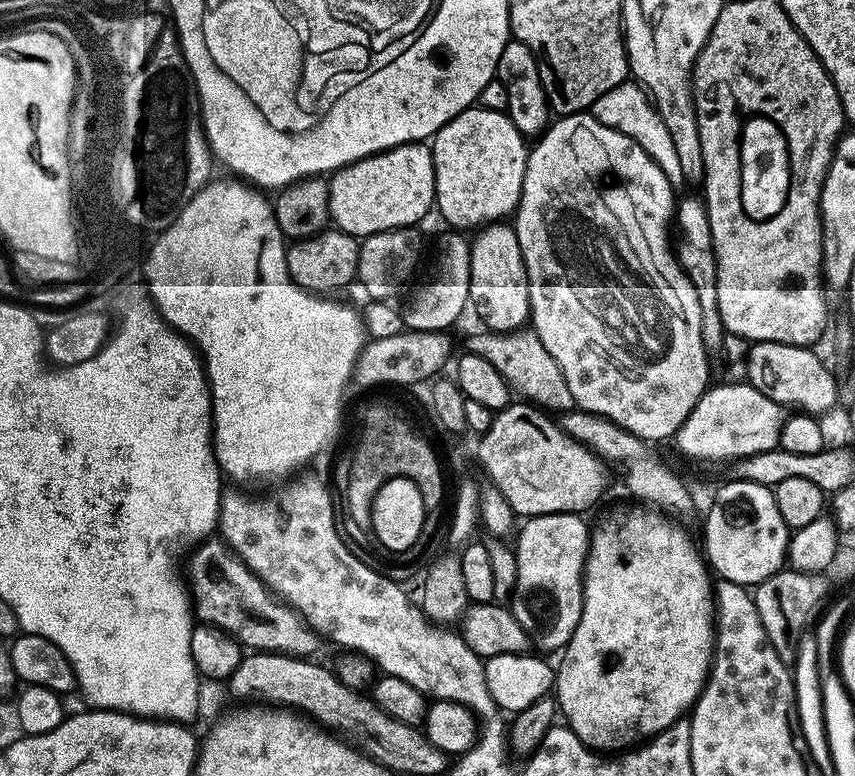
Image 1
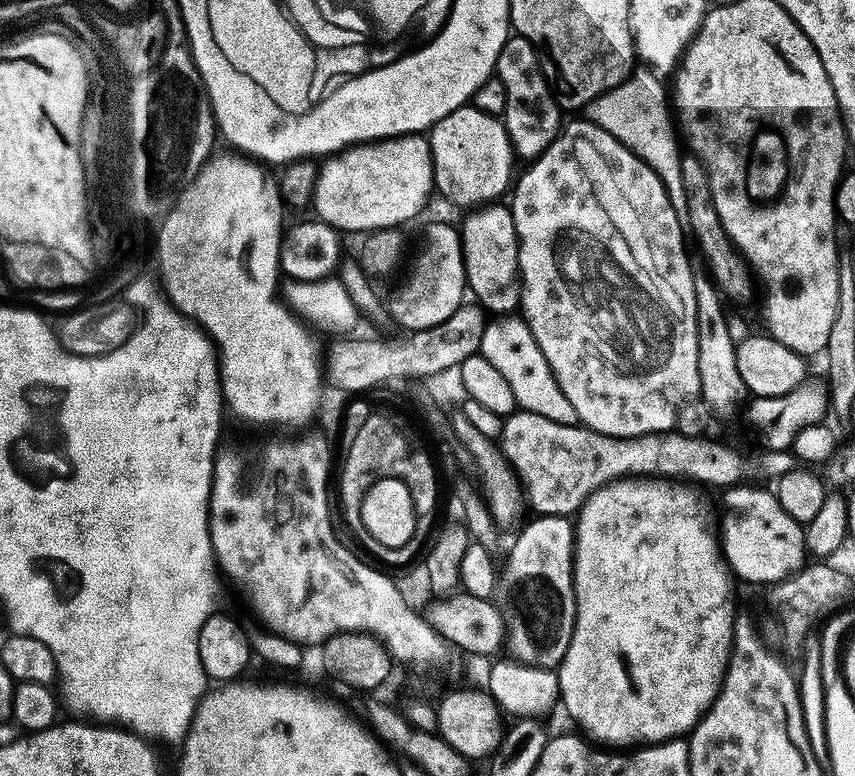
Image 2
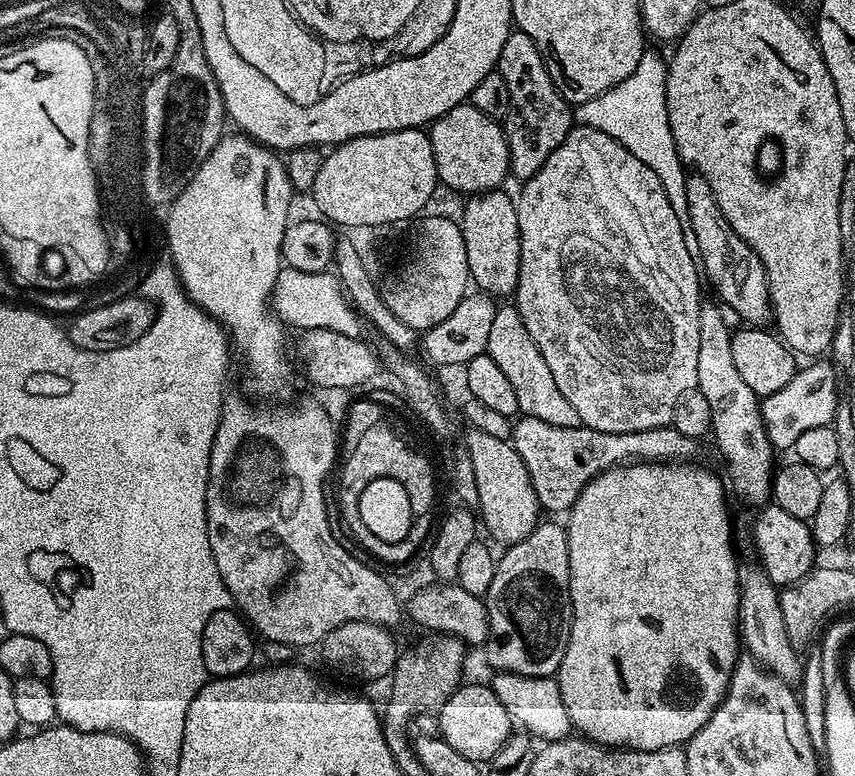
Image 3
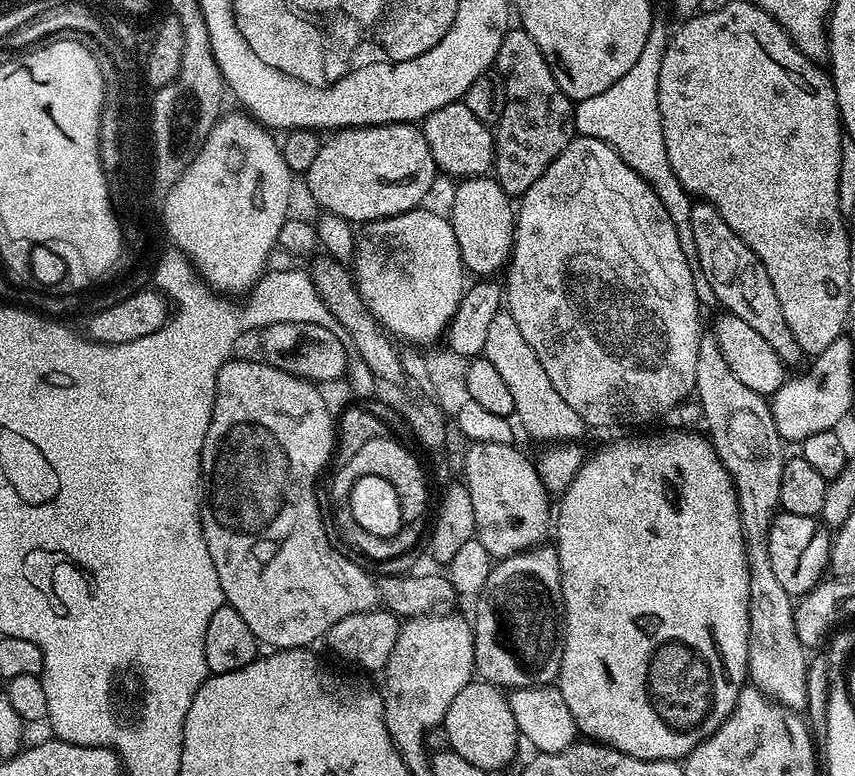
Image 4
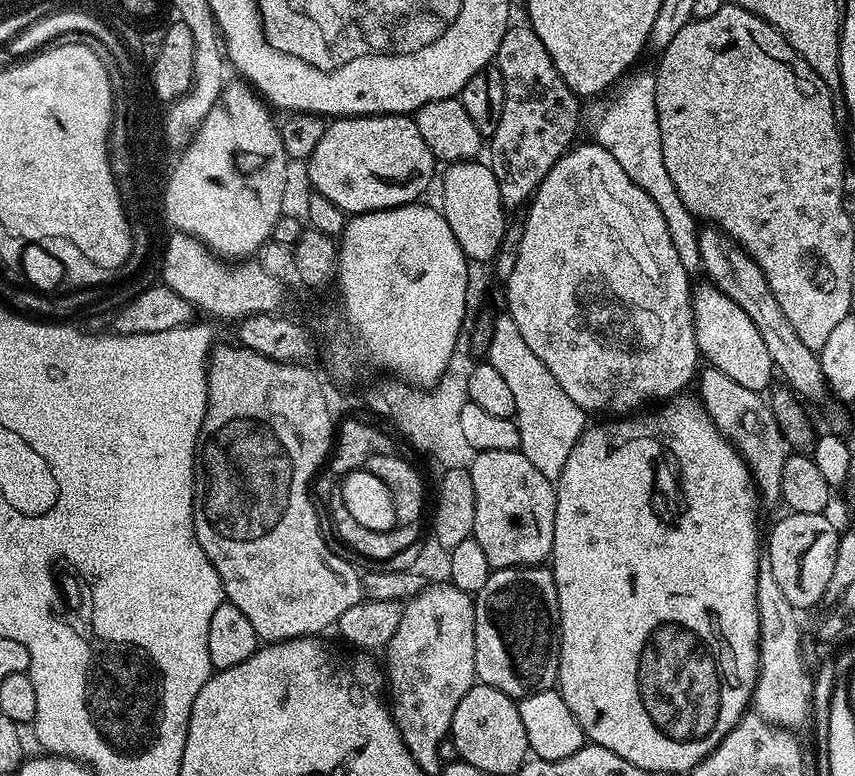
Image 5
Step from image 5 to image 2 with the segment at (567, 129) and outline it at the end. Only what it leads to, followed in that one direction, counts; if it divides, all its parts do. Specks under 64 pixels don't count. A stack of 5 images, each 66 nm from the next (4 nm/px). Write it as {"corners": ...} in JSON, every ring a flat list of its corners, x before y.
{"corners":[[509,35,508,41,502,46,502,54,498,54,494,76,505,87,506,104,502,119,508,137,512,139,515,155,525,156,525,161,531,162,548,148,562,127,562,109,540,68,539,52,526,38]]}

